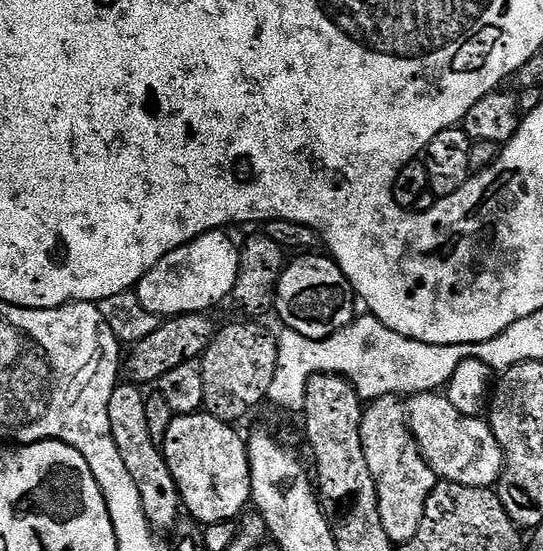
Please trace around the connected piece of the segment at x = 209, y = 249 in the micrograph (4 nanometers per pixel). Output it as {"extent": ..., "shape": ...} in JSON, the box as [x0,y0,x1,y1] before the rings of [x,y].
{"extent":[137,230,239,316],"shape":[[[210,230],[181,248],[169,252],[139,281],[137,293],[149,312],[160,316],[201,314],[222,298],[230,299],[239,267],[239,246],[223,230]]]}

